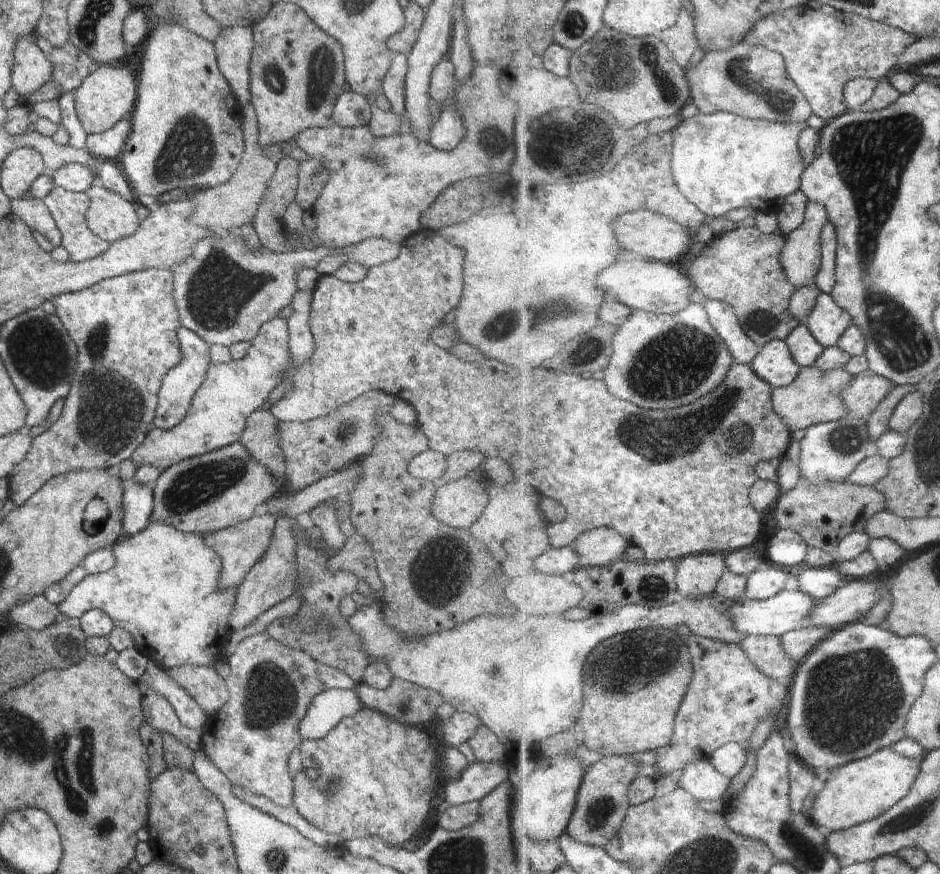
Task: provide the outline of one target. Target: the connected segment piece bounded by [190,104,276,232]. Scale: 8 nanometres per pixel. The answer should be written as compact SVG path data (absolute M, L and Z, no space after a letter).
M251 104L242 109L242 120L245 149L239 167L232 174L231 179L211 189L193 190L190 194L197 204L190 220L198 226L230 232L239 231L244 224L253 226L259 203L264 200L269 182L274 176L276 159L269 151L259 146L257 118L255 108Z

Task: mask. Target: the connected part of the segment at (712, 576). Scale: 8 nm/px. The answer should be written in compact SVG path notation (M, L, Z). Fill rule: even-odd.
M727 554L690 555L678 562L677 583L684 598L706 597L717 592L720 579L727 573Z

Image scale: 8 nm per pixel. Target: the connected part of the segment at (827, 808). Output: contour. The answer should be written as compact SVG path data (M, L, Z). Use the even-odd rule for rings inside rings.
M893 747L833 770L826 788L817 796L814 820L828 832L841 831L874 820L912 792L921 772L922 764L917 759L903 756Z

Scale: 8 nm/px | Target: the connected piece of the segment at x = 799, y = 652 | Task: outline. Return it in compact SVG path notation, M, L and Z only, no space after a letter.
M812 624L809 627L787 632L780 638L783 640L787 653L794 660L800 662L802 658L806 658L808 654L812 654L838 630L840 628L836 628L835 630L834 627Z

